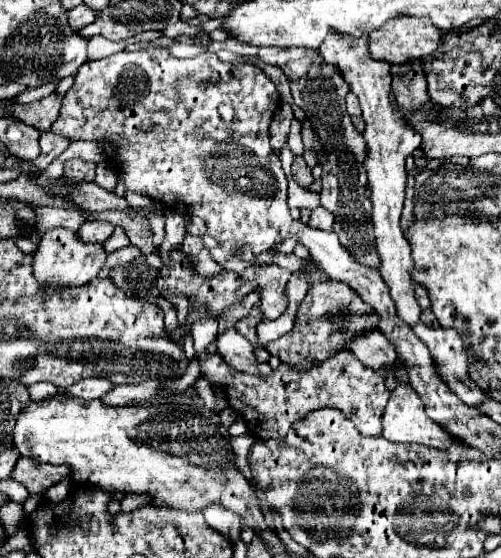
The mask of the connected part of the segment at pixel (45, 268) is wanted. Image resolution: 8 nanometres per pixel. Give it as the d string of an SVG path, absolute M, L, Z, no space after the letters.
M54 227L48 229L38 243L38 251L34 255L34 275L42 285L48 287L84 285L100 273L104 263L106 263L106 251L100 243L84 243L74 231Z

